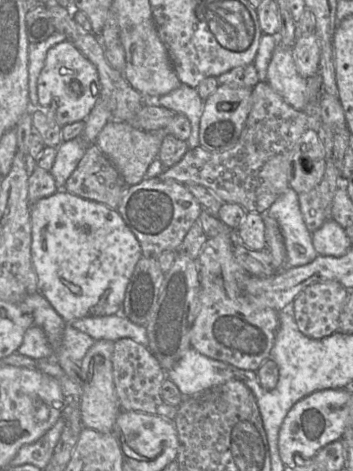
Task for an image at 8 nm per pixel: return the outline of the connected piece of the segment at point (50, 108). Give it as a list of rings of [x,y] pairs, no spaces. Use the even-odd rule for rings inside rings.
[[[69,40],[51,47],[37,82],[38,100],[42,109],[52,113],[63,127],[85,121],[100,99],[100,81],[96,67]]]

